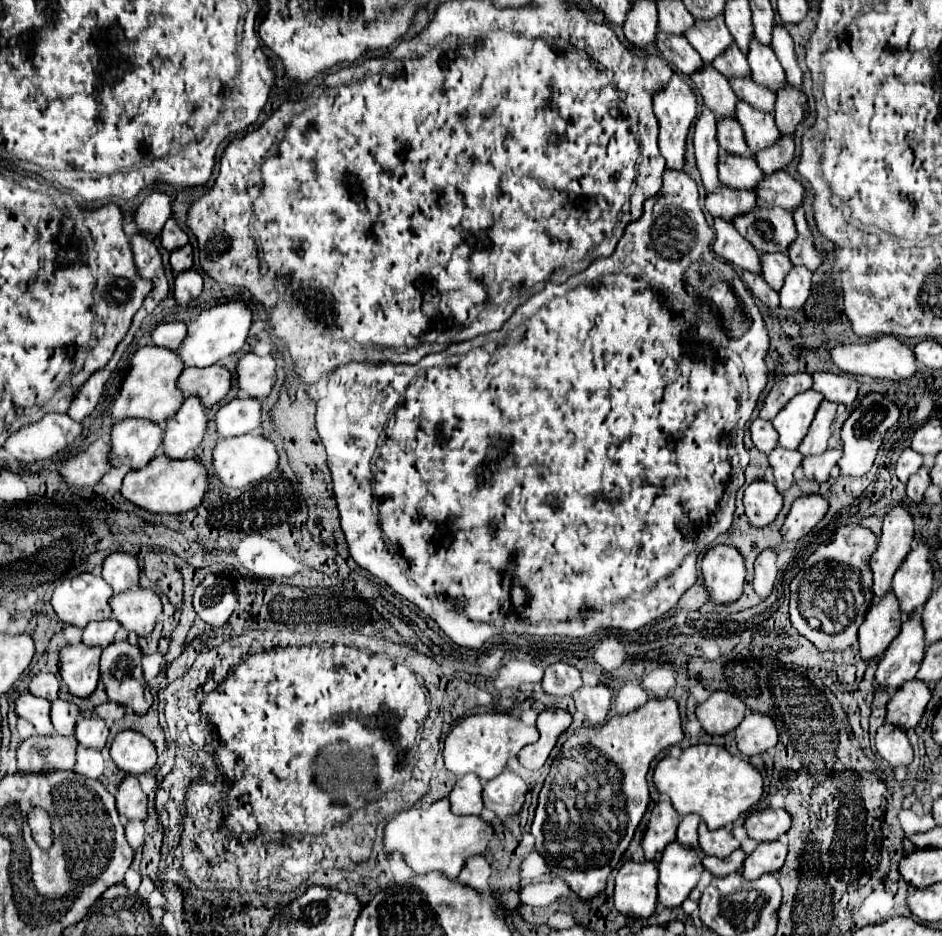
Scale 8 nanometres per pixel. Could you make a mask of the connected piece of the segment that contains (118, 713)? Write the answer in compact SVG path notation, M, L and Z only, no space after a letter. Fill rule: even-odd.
M106 701L94 709L94 715L98 715L104 721L118 721L124 715L124 707L114 701Z

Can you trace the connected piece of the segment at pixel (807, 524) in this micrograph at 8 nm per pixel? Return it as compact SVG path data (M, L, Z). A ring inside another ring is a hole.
M804 495L796 499L780 529L784 541L798 541L806 533L810 533L816 523L826 515L826 511L828 501L822 495Z

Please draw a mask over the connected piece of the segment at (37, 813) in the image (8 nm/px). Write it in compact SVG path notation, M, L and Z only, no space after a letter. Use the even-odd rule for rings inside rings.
M32 809L28 815L30 829L34 833L36 843L42 849L48 849L52 845L52 833L50 833L50 817L42 809Z

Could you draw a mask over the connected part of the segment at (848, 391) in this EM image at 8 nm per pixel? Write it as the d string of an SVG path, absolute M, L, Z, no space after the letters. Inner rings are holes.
M814 373L814 389L820 391L828 401L852 405L858 397L858 381L848 375L836 373Z

